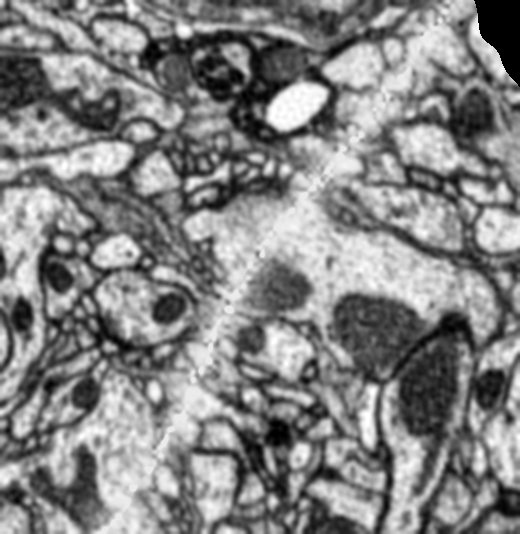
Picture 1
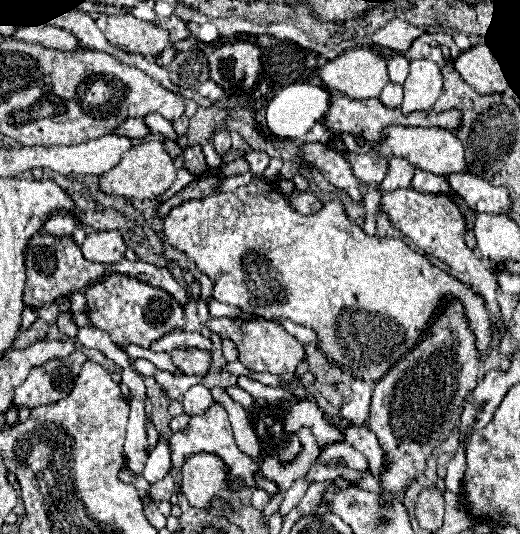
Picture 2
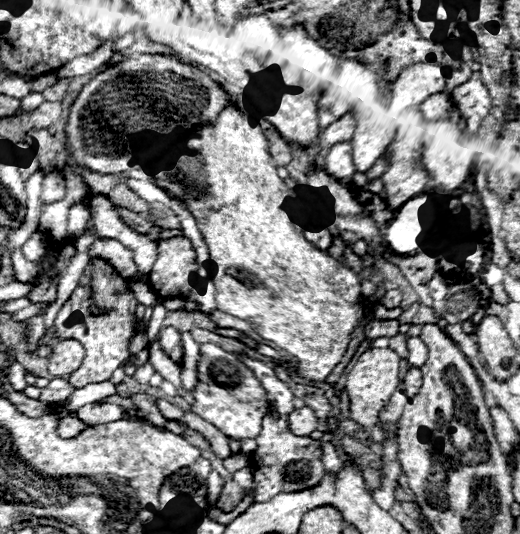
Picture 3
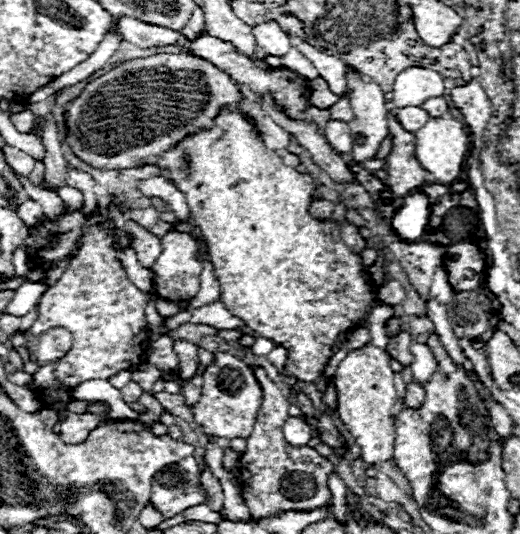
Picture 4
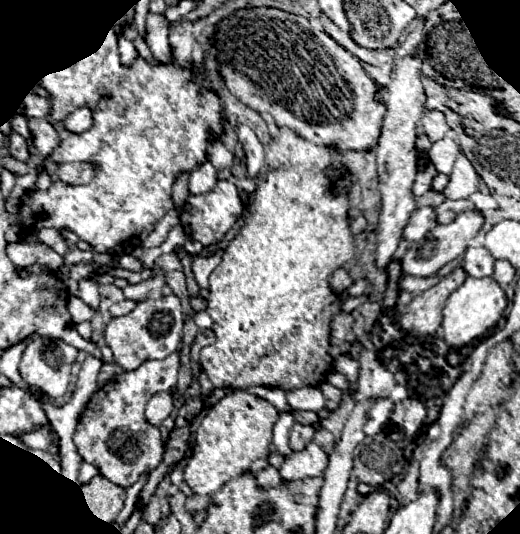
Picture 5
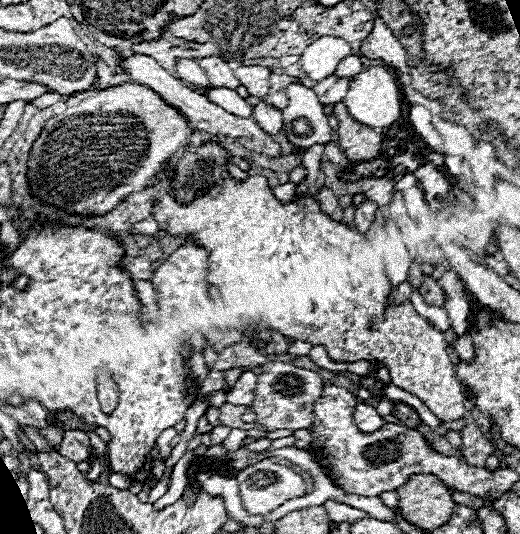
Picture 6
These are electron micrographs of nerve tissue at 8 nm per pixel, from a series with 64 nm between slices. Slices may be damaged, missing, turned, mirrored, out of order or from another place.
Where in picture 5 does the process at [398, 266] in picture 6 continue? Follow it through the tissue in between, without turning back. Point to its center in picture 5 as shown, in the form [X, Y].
[310, 398]

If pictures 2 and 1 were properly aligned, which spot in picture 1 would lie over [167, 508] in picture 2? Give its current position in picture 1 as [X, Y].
[184, 518]

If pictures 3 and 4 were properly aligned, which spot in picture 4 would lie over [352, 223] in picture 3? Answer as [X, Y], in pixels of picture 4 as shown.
[356, 200]

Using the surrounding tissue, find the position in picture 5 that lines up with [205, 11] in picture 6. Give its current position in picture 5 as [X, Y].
[498, 124]

